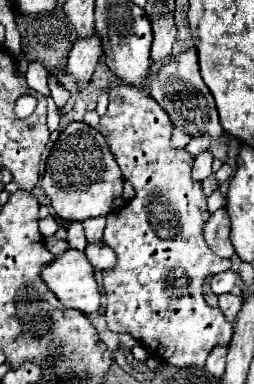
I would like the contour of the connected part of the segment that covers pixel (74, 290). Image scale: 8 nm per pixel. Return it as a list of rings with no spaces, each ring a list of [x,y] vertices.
[[[68,249],[62,253],[56,261],[44,267],[42,279],[62,301],[62,305],[78,309],[84,315],[100,309],[102,289],[88,257],[82,251]]]

